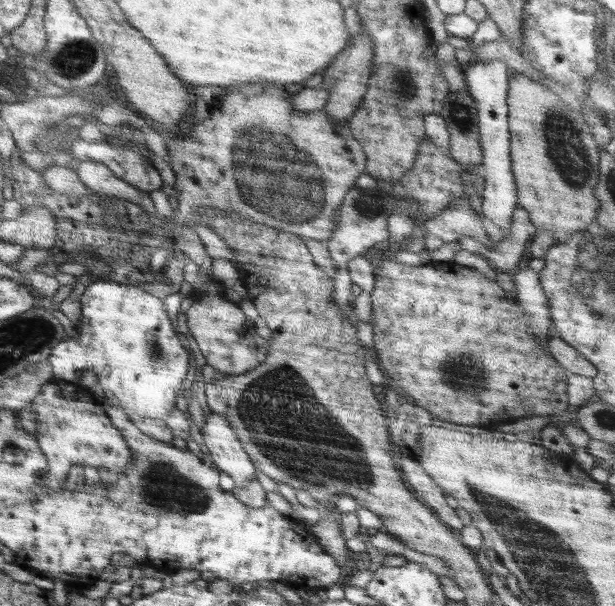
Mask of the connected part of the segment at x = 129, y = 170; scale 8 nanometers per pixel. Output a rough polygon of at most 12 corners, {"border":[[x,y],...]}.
{"border":[[78,137],[69,151],[103,163],[144,192],[162,187],[159,172],[135,150]]}

